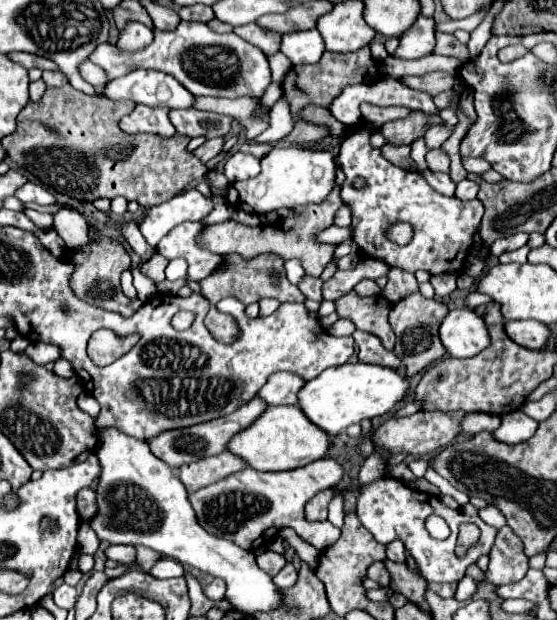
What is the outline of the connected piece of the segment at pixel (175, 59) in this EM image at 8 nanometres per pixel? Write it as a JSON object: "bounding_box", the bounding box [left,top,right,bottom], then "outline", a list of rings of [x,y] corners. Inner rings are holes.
{"bounding_box":[90,21,270,97],"outline":[[[180,21],[176,31],[158,31],[154,29],[154,41],[136,53],[120,53],[114,45],[102,43],[94,53],[90,53],[90,61],[100,65],[106,71],[108,79],[116,79],[132,69],[154,69],[172,75],[178,83],[182,83],[192,95],[212,95],[212,97],[260,97],[270,85],[270,67],[266,55],[240,39],[234,33],[214,33],[206,23],[198,21]]]}

